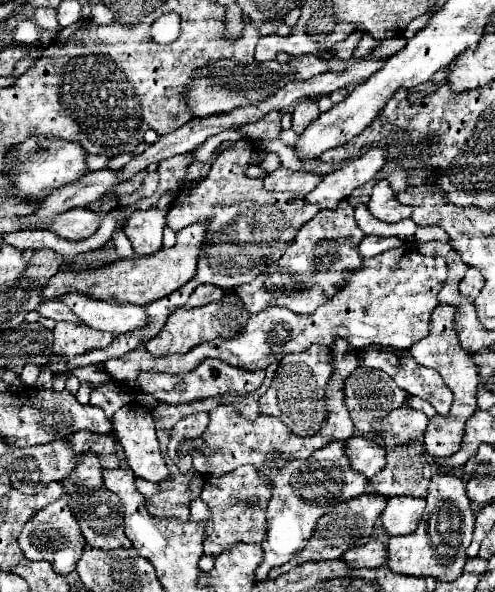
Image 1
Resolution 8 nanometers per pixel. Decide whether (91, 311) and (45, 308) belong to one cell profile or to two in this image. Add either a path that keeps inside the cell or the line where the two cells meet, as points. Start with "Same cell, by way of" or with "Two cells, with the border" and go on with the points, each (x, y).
Two cells, with the border (58, 301), (69, 306), (83, 320), (84, 325)

